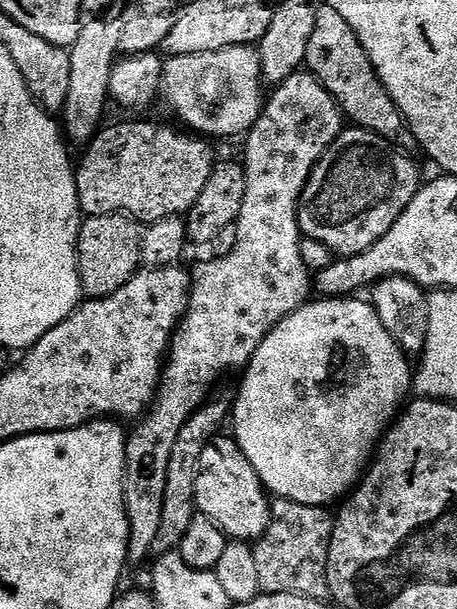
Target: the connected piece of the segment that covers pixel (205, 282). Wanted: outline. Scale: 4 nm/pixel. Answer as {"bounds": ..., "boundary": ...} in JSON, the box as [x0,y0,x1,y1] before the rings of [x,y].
{"bounds":[127,73,345,564],"boundary":[[[310,73],[291,75],[272,91],[275,92],[272,95],[270,92],[264,102],[259,120],[245,135],[247,144],[243,147],[241,162],[247,174],[247,188],[245,205],[237,224],[237,249],[233,249],[229,257],[211,257],[208,263],[194,268],[191,305],[173,336],[159,394],[142,418],[143,425],[136,429],[135,436],[130,436],[127,444],[127,516],[131,530],[127,558],[132,564],[152,558],[153,543],[157,541],[157,529],[161,529],[161,515],[165,509],[169,461],[173,457],[173,445],[177,445],[177,436],[181,434],[181,429],[185,429],[185,423],[212,398],[219,378],[226,371],[242,372],[269,332],[298,307],[304,307],[313,295],[313,275],[301,257],[305,236],[299,230],[299,198],[303,196],[316,161],[345,130],[345,116],[335,104],[334,97]]]}

